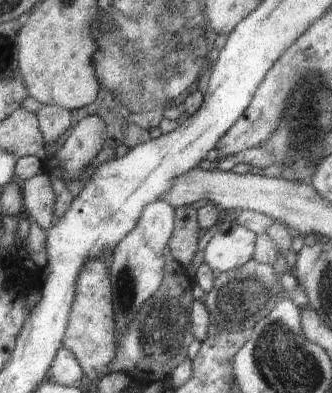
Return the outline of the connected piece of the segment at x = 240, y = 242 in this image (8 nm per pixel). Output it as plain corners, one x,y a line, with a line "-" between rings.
232,217
224,218
216,234
204,248
204,261
217,276
240,268
254,256
257,235
238,224

